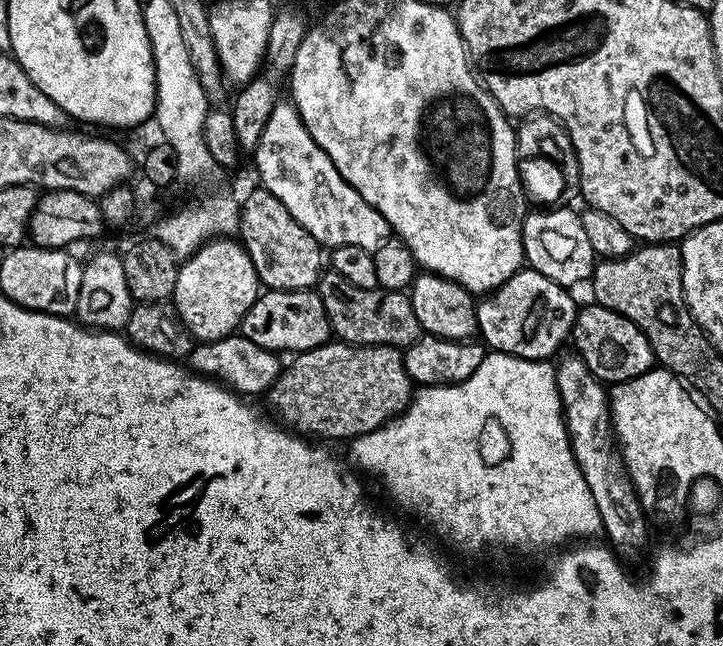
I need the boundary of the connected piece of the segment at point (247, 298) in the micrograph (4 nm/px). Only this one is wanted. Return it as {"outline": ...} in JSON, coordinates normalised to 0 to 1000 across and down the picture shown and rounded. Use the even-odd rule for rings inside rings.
{"outline":[[[295,368],[279,378],[267,395],[248,410],[249,423],[235,464],[243,472],[243,483],[249,488],[250,498],[272,528],[304,526],[308,520],[322,519],[337,495],[337,488],[346,481],[351,467],[362,455],[360,427],[354,423],[346,393],[337,385],[336,376],[322,372],[321,368]]]}

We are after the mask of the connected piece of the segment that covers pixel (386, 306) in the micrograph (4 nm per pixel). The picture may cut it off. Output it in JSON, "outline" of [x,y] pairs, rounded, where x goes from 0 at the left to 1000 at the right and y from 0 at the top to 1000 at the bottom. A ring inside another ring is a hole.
{"outline":[[[458,418],[444,426],[440,450],[445,461],[445,474],[451,474],[451,486],[459,502],[461,515],[483,533],[505,536],[533,533],[557,542],[566,539],[584,517],[568,463],[557,450],[539,452],[524,443],[517,446],[490,443],[479,437],[473,424]]]}

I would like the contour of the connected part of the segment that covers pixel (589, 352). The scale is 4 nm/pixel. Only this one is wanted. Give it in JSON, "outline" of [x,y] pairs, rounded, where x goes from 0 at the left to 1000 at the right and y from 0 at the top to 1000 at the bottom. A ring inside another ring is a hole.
{"outline":[[[823,467],[815,477],[804,475],[797,485],[788,515],[790,531],[797,531],[801,556],[819,574],[826,588],[841,598],[859,594],[863,588],[876,588],[878,582],[903,568],[902,537],[893,517],[871,492],[855,486]]]}

